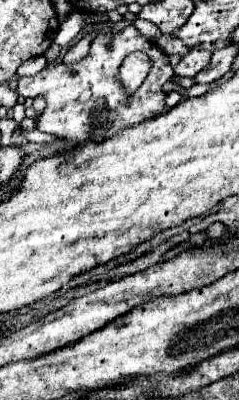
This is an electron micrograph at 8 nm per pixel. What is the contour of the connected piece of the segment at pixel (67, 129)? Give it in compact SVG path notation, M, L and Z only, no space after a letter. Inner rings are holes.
M128 24L124 30L116 34L98 34L92 40L90 54L80 60L78 64L64 64L54 62L42 68L36 76L24 76L18 82L20 96L42 96L46 100L46 108L38 120L38 130L54 134L58 138L66 138L74 144L98 138L104 140L122 128L134 126L142 120L154 118L166 110L166 94L162 86L174 76L174 70L168 62L168 56L148 38L144 38L134 24ZM130 52L146 52L152 68L142 82L142 86L132 94L126 96L122 86L118 84L118 68Z

